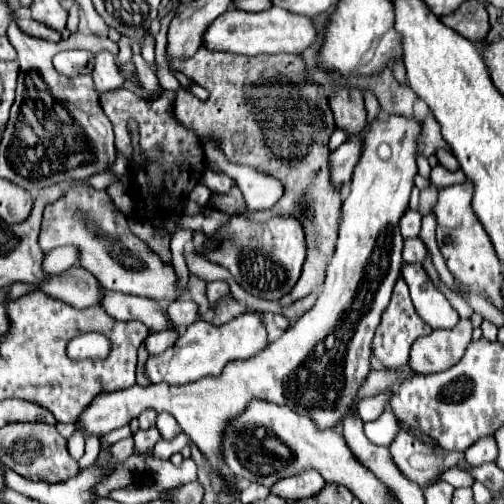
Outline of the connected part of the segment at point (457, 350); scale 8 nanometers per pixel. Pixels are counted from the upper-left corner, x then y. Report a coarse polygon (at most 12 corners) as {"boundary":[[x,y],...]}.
{"boundary":[[470,320],[418,338],[410,370],[434,374],[464,356]]}

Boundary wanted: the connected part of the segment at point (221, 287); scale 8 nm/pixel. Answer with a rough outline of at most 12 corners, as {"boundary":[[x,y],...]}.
{"boundary":[[220,280],[208,282],[208,300],[214,306],[230,288]]}

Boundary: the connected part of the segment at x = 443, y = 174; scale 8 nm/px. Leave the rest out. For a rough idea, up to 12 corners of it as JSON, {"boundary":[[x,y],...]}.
{"boundary":[[441,164],[432,168],[430,181],[437,189],[465,182],[461,169],[451,172]]}

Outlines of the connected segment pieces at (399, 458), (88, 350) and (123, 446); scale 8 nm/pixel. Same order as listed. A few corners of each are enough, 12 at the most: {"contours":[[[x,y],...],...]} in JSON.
{"contours":[[[398,432],[392,462],[412,482],[426,486],[464,460],[464,452],[430,448]],[[78,334],[66,346],[72,360],[104,360],[108,338]],[[120,440],[110,448],[118,464],[134,454],[132,440]]]}

